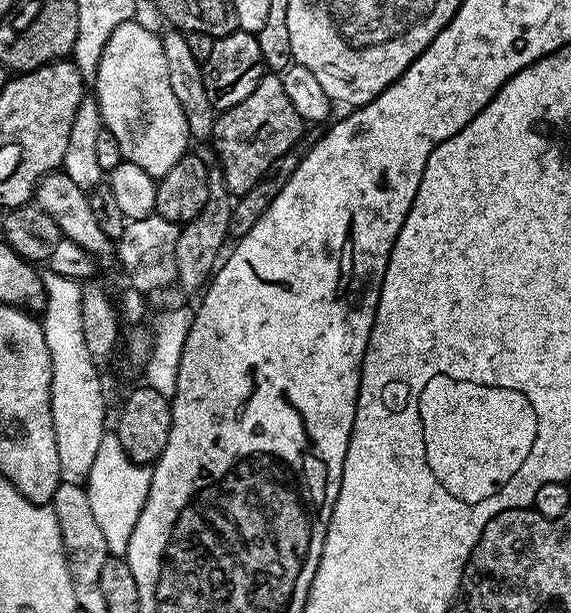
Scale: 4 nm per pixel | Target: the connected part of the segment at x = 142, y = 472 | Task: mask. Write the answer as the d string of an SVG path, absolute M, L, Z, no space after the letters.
M107 433L103 441L99 441L99 449L95 452L95 461L91 464L87 480L87 490L91 509L95 509L95 521L99 521L99 530L107 541L110 556L124 556L131 533L135 533L135 521L139 521L139 513L143 513L152 476L153 472L146 464L136 463L127 457L116 433Z

